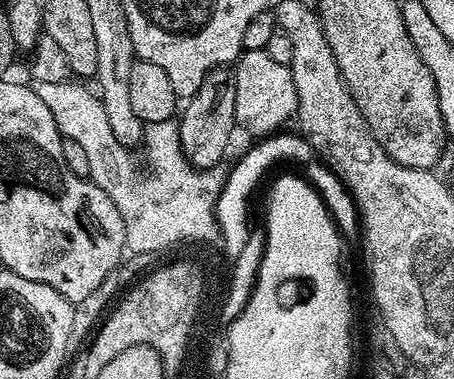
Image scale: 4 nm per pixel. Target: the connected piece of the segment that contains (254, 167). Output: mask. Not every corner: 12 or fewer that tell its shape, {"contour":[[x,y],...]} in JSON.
{"contour":[[277,132],[251,147],[225,177],[216,204],[224,253],[245,242],[243,198],[281,160],[307,164],[305,137]]}

